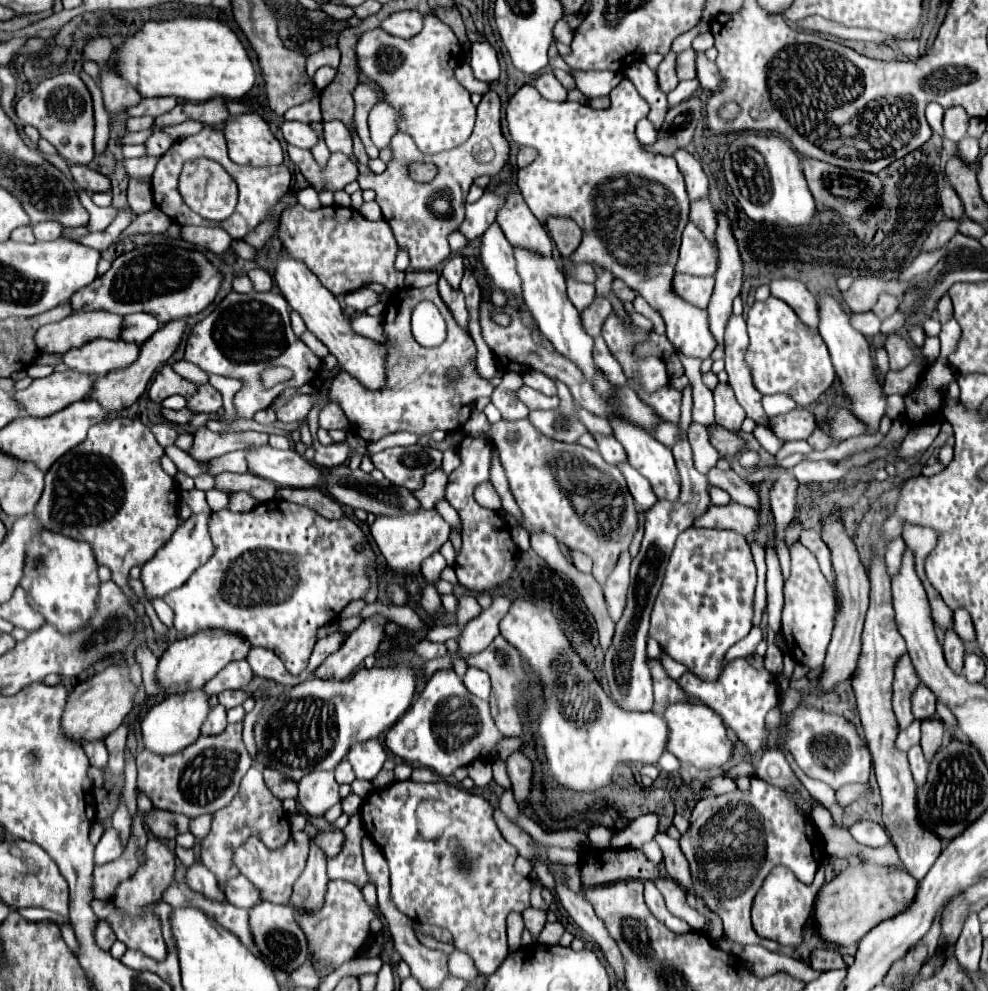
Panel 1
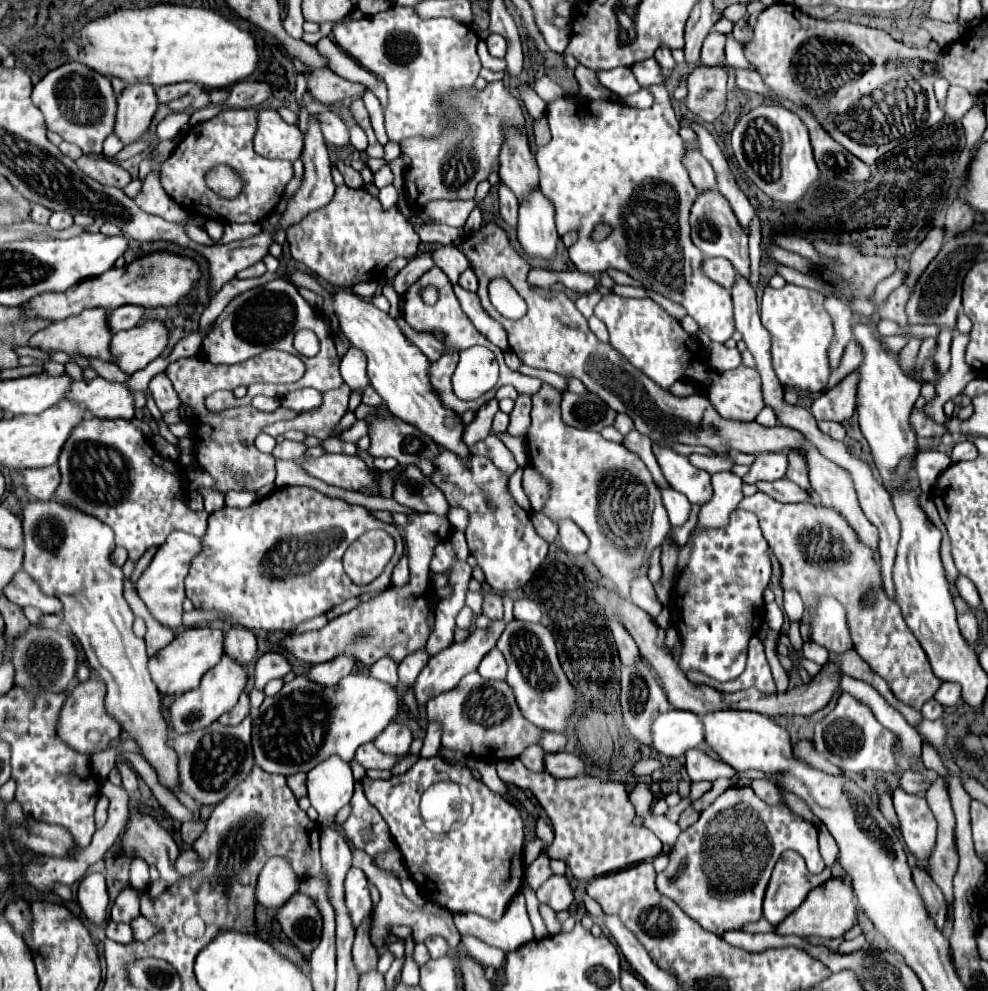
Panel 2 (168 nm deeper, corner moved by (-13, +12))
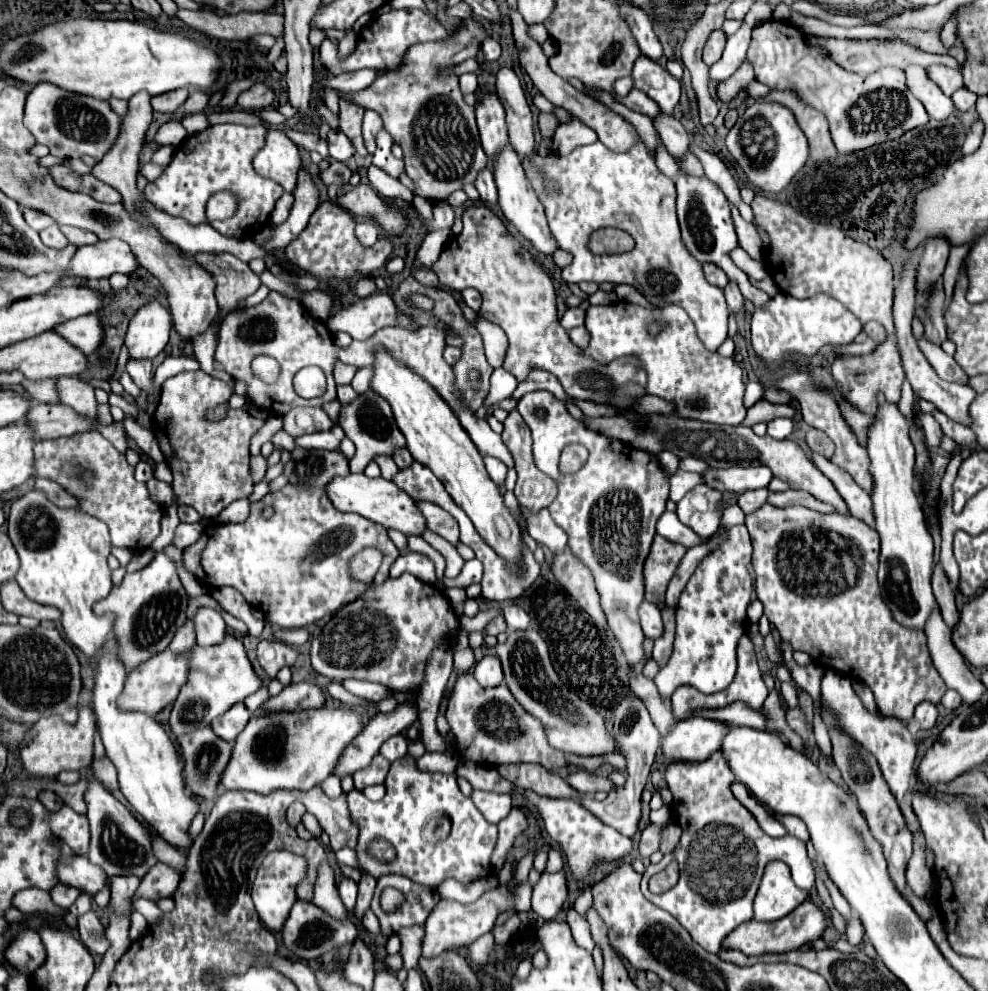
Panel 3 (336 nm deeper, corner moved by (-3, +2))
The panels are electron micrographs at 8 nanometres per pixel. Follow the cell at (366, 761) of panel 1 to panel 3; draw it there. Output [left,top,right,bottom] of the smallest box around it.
[380,734,408,762]

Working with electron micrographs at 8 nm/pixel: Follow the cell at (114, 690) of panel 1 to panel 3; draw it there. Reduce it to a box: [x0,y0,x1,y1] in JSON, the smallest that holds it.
[20,706,96,778]

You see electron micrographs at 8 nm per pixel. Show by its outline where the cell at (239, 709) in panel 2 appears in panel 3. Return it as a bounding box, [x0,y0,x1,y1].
[212,702,250,742]

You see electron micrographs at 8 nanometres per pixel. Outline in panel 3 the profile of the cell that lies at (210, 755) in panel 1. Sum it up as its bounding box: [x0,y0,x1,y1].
[178,726,232,800]

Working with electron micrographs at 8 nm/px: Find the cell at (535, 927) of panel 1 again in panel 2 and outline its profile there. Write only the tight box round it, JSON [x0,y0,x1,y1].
[536,876,572,912]

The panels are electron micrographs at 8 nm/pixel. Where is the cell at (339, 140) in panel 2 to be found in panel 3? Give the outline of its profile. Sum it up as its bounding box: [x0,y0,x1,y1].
[328,130,356,162]

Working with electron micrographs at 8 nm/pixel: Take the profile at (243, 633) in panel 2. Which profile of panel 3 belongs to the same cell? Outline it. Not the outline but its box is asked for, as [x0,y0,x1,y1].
[192,608,226,646]

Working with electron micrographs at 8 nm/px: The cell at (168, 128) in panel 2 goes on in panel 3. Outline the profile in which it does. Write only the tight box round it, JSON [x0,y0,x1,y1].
[182,112,210,134]

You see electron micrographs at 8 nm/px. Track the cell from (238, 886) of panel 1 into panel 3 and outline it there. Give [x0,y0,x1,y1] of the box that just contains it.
[252,850,308,930]

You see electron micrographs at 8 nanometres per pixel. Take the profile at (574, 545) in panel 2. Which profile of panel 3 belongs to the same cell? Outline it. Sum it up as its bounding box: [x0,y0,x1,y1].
[520,506,568,552]

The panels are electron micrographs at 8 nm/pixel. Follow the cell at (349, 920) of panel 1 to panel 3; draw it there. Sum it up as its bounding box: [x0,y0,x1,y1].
[338,878,358,912]

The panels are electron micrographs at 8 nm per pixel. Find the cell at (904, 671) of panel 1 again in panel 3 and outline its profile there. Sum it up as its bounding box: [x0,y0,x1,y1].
[746,504,946,722]

